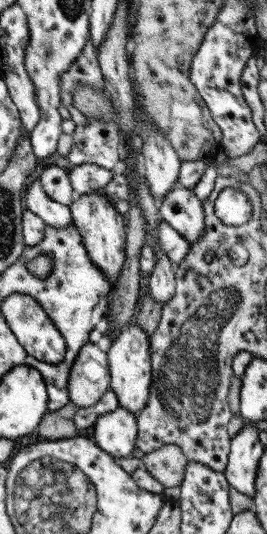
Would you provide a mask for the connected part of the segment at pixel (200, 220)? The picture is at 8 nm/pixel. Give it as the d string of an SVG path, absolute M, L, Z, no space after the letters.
M177 184L159 202L160 218L193 244L205 232L202 202L193 191Z

